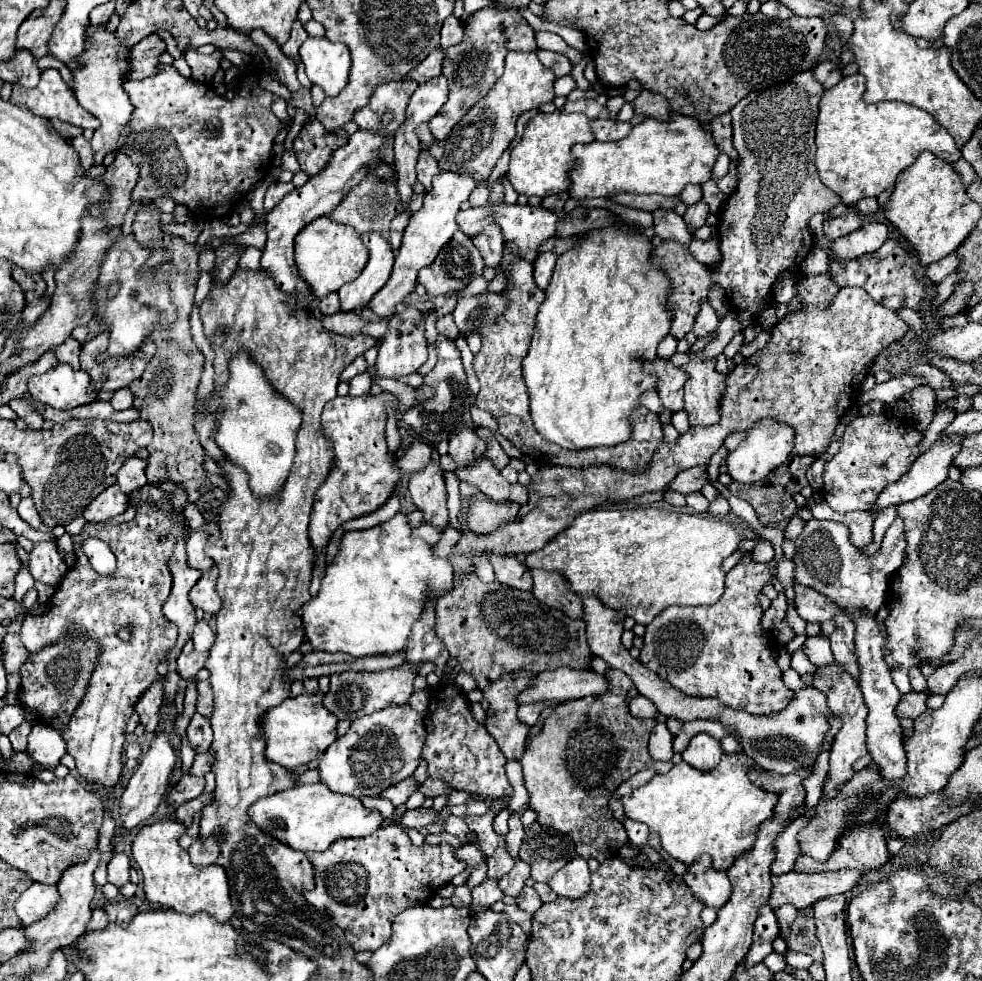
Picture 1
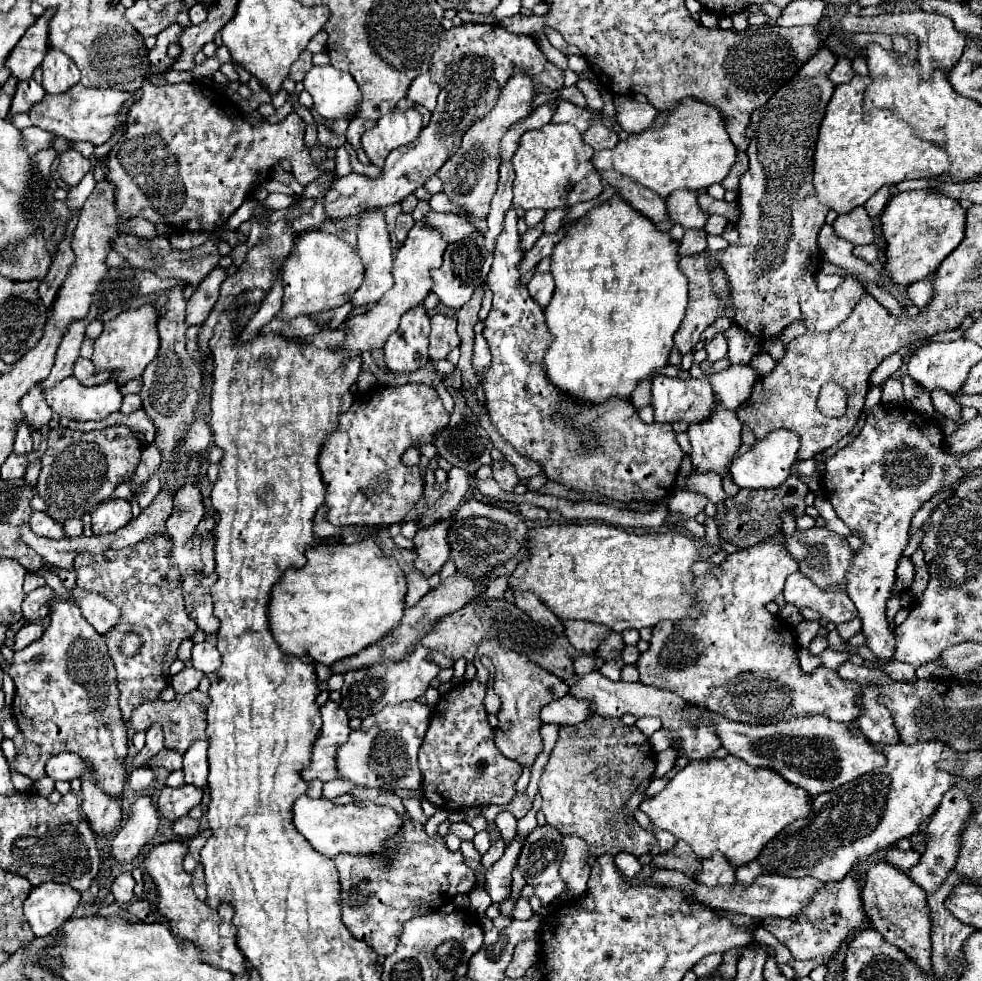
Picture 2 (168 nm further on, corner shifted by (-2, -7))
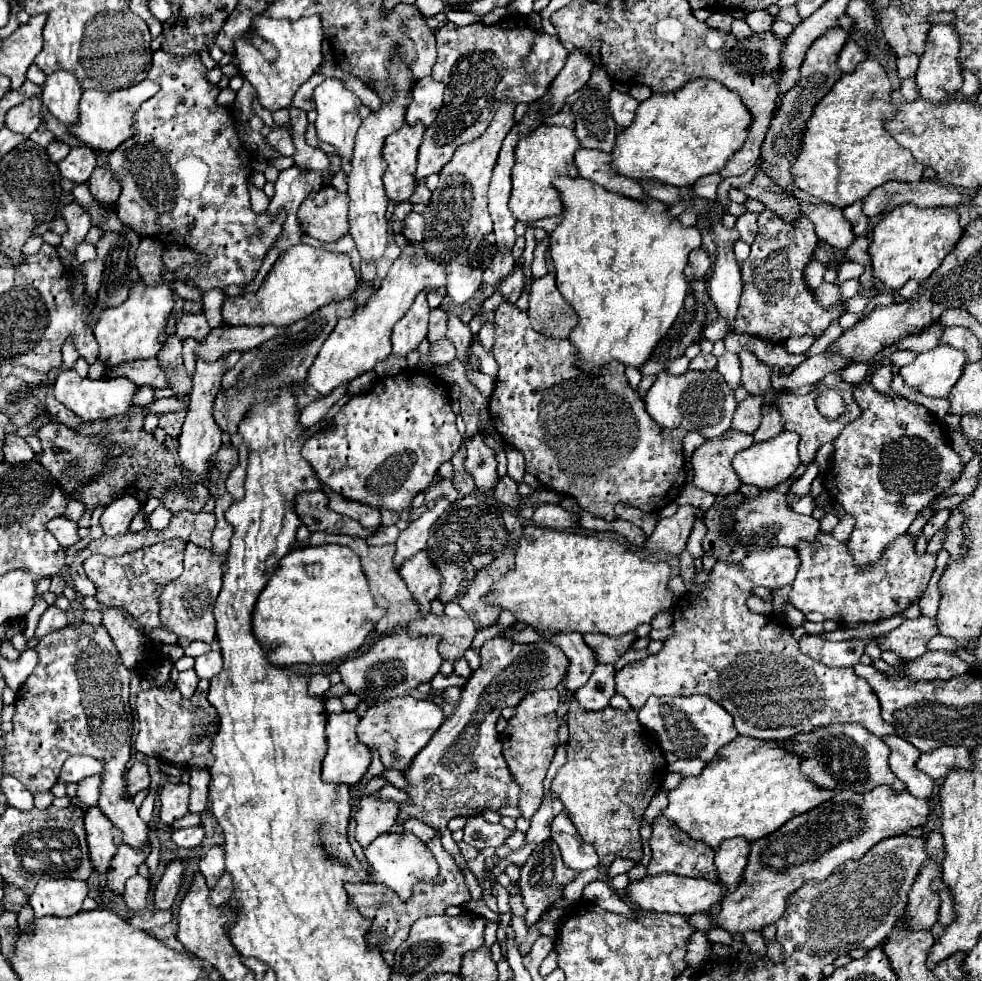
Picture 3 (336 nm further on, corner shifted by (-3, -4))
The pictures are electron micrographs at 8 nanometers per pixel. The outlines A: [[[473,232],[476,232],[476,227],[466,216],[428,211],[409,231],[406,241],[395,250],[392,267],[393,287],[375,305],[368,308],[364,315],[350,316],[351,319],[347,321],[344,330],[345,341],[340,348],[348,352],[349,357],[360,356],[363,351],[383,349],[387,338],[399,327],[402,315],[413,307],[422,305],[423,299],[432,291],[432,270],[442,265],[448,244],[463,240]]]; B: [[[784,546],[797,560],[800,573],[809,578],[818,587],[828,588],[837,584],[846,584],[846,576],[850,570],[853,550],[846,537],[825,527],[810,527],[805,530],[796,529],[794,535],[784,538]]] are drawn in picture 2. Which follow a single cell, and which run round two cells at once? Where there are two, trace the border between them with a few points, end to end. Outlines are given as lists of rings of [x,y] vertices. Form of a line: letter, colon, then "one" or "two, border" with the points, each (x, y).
A: two, border (420, 222), (436, 230), (447, 244)
B: one

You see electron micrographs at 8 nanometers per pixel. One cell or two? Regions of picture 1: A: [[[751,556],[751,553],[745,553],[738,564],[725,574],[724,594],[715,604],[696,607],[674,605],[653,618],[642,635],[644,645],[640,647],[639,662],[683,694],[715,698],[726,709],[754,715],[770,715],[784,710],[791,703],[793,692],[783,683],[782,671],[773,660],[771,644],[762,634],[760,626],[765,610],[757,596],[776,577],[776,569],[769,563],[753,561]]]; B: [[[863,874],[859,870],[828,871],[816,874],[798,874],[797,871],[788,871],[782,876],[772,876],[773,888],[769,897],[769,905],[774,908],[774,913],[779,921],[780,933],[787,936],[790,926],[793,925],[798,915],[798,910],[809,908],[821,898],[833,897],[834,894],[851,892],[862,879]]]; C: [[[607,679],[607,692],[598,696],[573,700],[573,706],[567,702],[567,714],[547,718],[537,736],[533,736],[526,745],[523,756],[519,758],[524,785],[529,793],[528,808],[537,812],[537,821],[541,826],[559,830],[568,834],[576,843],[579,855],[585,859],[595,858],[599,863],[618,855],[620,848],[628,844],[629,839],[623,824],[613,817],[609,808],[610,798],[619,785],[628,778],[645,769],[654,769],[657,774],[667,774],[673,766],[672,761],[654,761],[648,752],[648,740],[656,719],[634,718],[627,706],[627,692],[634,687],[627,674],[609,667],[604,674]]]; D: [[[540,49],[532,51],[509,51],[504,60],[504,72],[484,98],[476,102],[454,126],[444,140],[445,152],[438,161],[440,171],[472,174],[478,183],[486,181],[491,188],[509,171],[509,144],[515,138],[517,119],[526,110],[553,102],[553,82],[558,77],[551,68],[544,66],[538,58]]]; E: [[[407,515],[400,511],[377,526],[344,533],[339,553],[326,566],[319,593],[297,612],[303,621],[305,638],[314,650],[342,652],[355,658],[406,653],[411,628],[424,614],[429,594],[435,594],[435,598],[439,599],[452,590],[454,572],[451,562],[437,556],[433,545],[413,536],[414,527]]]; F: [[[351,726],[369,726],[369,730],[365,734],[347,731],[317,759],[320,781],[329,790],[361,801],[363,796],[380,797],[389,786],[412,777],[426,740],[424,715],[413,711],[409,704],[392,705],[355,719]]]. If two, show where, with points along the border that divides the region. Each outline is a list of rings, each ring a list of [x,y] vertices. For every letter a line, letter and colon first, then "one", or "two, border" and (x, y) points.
A: one
B: two, border (774, 909), (788, 902), (797, 910)
C: one
D: two, border (507, 147), (494, 164), (486, 178), (487, 180)
E: one
F: one

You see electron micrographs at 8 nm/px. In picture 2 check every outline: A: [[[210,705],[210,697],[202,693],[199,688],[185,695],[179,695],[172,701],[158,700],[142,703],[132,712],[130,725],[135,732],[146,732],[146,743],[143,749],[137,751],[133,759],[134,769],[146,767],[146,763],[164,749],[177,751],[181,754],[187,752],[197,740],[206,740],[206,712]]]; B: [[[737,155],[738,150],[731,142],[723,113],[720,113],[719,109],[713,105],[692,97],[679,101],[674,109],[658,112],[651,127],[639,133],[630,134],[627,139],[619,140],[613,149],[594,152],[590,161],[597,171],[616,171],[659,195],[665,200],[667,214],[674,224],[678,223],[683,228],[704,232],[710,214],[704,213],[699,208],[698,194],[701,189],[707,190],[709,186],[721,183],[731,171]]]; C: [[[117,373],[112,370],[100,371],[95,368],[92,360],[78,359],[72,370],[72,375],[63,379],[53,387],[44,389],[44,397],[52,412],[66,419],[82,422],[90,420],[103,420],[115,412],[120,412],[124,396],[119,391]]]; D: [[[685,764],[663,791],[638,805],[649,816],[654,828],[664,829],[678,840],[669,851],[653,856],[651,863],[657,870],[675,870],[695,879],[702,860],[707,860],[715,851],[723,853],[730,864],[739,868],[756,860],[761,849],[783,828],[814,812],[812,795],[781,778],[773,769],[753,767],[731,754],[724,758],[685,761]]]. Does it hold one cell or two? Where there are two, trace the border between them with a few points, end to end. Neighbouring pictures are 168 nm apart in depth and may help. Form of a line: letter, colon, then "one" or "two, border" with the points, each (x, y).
A: two, border (146, 732), (154, 723), (157, 723), (162, 728), (164, 747)
B: two, border (698, 193), (689, 190), (673, 191), (665, 200)
C: two, border (72, 375), (86, 385), (100, 384), (109, 379), (116, 379)
D: two, border (678, 840), (684, 840), (701, 860)

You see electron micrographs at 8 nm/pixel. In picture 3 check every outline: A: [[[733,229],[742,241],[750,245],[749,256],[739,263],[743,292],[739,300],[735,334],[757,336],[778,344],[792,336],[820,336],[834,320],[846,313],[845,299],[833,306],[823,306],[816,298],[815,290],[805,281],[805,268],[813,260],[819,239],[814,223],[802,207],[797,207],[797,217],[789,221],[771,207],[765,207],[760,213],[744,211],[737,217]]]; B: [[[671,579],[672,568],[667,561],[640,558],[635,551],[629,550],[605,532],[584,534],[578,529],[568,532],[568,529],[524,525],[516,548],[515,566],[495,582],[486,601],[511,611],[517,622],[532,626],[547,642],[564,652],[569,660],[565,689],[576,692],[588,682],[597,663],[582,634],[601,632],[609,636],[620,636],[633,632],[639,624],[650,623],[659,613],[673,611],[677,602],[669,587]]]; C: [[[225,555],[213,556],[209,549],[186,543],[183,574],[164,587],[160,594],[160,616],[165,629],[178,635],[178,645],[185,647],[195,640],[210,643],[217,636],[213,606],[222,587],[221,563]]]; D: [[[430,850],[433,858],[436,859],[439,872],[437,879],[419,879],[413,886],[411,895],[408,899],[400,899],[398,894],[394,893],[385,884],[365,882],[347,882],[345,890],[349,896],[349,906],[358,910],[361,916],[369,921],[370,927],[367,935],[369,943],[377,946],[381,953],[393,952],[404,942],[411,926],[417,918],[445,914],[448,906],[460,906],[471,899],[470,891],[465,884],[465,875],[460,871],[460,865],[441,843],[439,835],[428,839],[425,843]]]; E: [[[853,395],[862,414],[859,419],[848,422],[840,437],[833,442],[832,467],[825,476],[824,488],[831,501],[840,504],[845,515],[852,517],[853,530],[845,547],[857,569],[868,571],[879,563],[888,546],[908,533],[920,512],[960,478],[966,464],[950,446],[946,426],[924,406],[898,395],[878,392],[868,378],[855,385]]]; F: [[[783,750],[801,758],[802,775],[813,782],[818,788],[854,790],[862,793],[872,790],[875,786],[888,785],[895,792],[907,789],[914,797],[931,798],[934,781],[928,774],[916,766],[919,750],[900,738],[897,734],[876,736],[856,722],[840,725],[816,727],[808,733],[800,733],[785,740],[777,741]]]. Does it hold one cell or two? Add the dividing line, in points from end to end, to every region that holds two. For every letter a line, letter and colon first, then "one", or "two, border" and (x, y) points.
A: two, border (757, 213), (757, 230), (750, 245)
B: two, border (582, 633), (575, 630), (560, 630), (550, 632), (546, 637)
C: one
D: one
E: one
F: two, border (881, 737), (880, 740), (888, 749), (889, 767), (905, 788)

